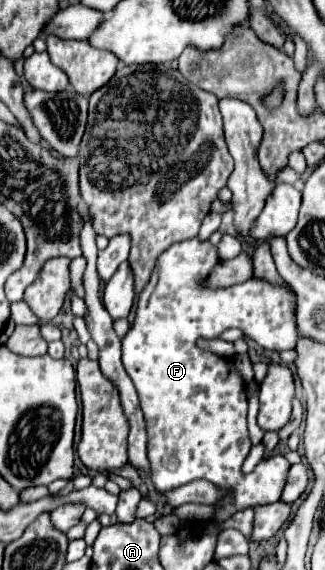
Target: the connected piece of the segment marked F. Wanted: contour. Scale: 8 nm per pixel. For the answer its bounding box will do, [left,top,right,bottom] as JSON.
[122,237,296,521]

